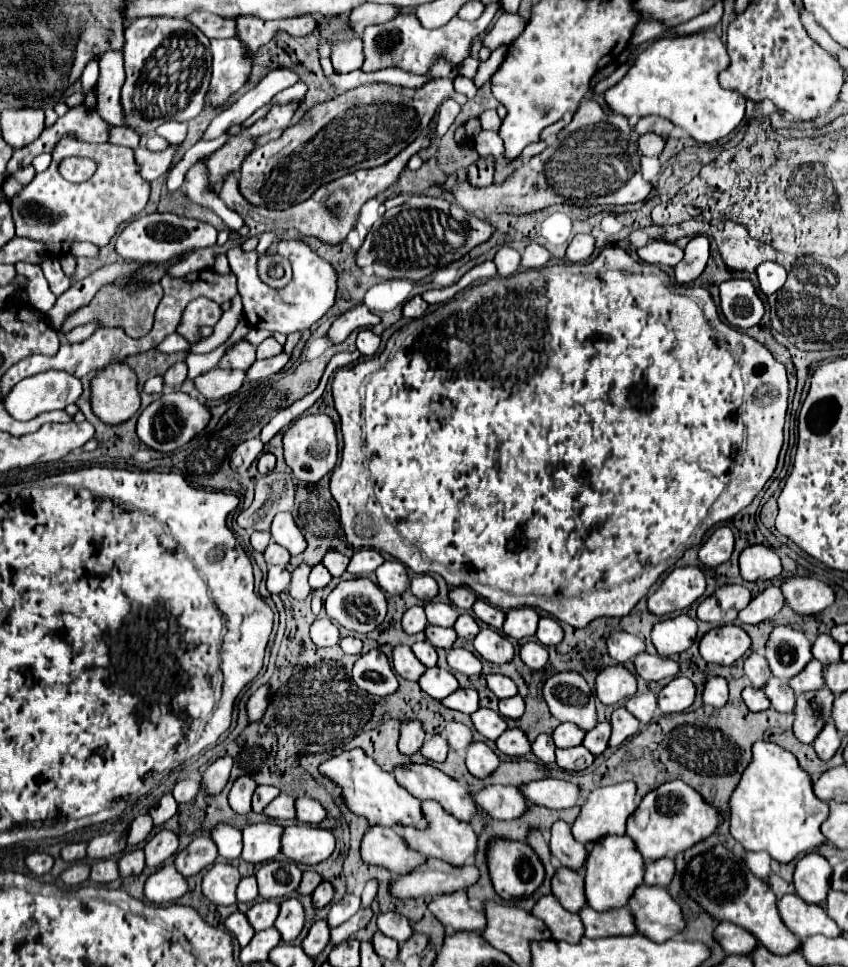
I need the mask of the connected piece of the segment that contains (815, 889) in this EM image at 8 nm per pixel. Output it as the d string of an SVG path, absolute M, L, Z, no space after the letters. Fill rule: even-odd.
M805 854L799 858L793 874L795 892L809 904L819 904L825 900L829 890L831 866L821 854Z

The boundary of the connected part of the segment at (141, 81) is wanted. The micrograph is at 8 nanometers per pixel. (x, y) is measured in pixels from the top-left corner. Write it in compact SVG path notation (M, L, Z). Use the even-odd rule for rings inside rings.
M135 18L131 26L125 30L125 84L121 90L121 106L123 116L127 118L127 126L135 130L139 136L149 136L155 132L157 126L165 122L189 122L191 118L199 116L205 106L205 94L209 88L211 78L211 52L209 52L209 38L195 28L191 22L181 18Z

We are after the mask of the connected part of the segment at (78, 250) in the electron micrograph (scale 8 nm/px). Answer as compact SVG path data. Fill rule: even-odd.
M73 242L71 244L71 254L75 254L75 256L95 256L97 246L93 246L89 242Z

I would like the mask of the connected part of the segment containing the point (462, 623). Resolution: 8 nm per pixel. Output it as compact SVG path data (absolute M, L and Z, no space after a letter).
M465 612L465 614L461 614L461 616L455 620L453 630L457 632L457 636L459 636L459 638L473 640L473 638L477 636L477 632L479 632L479 626L477 626L475 618L473 618L471 614L467 614L467 612Z

